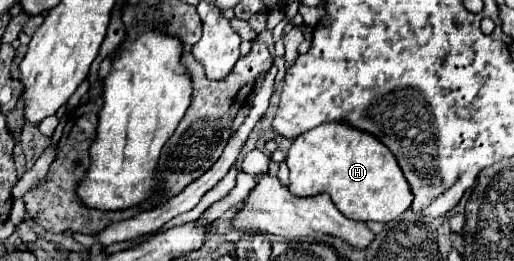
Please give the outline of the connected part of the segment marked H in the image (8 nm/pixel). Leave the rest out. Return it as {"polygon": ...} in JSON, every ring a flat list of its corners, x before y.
{"polygon":[[324,123,322,127,314,127,306,135,294,139,286,165,290,169,290,193,296,197,314,197,320,193,328,193,334,205,352,221,380,221,388,223,402,215,410,207,410,187,406,187,406,179,402,171,398,171,398,163,378,139,372,135,362,135,352,127,338,127,338,123]]}

